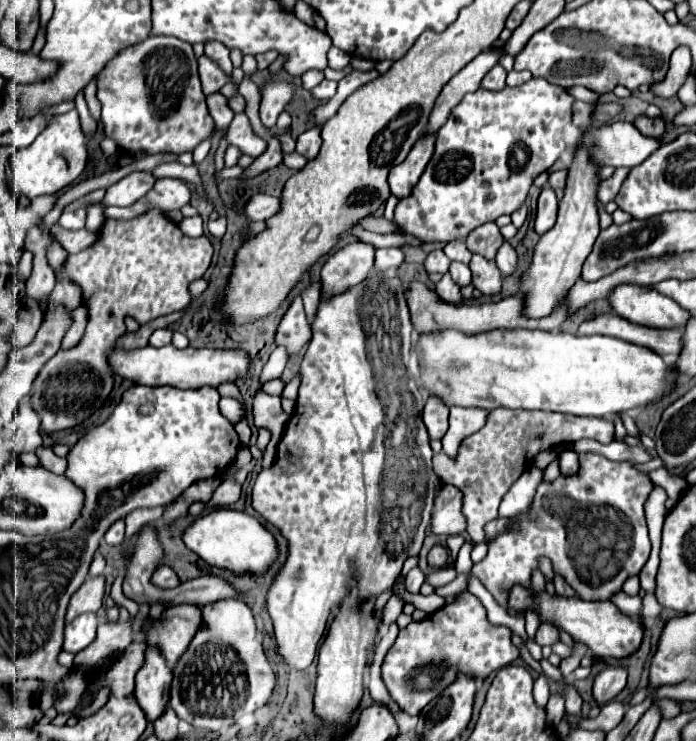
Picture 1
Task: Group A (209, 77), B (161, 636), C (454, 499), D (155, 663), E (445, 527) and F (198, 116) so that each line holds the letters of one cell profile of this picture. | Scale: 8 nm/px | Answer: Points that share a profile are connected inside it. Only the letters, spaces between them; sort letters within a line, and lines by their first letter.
A
B
C E
D
F

